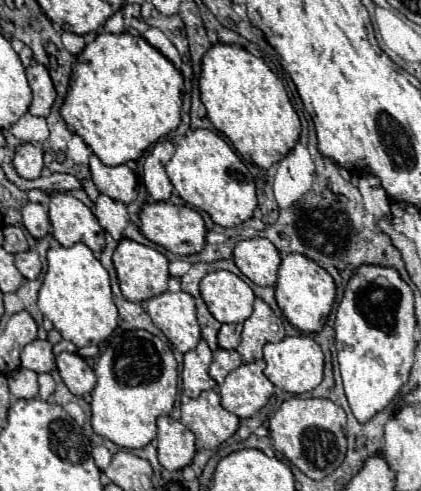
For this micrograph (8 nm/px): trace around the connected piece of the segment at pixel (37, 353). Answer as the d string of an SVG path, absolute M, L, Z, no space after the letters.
M34 340L28 346L24 346L20 354L22 368L34 370L34 372L50 372L56 366L56 356L52 352L52 344L48 340Z

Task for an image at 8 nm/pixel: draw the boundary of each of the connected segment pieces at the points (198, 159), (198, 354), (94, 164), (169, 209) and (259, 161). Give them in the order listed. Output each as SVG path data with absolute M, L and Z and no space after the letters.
M198 128L186 132L184 138L178 140L176 152L166 164L166 172L178 196L190 206L208 212L218 226L238 226L250 220L254 208L258 206L252 174L228 146L228 142L212 130Z
M206 340L184 354L184 370L182 370L182 390L188 398L198 398L200 392L212 390L218 384L210 378L208 366L212 362L212 350L208 348Z
M90 156L90 172L92 172L92 180L96 184L96 188L100 190L100 194L110 196L112 200L130 204L132 200L136 200L136 174L126 166L106 166L100 162L98 156Z
M168 202L144 204L144 208L140 212L140 230L148 240L152 240L154 244L166 248L168 252L172 252L176 256L198 254L206 246L204 218L200 216L200 212L196 212L194 208L188 208L188 206L174 206Z
M214 44L202 58L202 72L200 72L200 100L206 106L208 118L216 130L220 130L240 152L240 156L260 168L270 168L272 164L280 162L298 142L300 136L300 120L294 112L288 94L284 90L282 80L264 64L264 60L252 56L240 46L228 44Z

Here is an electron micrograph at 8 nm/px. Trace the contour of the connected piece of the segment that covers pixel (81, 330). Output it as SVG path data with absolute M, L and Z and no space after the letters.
M84 244L48 250L48 268L38 292L38 308L52 320L64 340L70 340L80 348L100 344L118 326L118 310L112 302L108 272Z

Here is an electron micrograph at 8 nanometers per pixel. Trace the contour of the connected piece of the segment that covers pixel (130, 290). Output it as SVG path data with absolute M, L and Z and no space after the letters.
M122 238L118 242L116 252L114 252L114 268L116 268L116 274L118 274L120 290L122 290L124 298L130 300L130 302L144 302L152 296L166 292L166 286L168 286L168 280L170 280L168 258L162 252L158 252L150 246Z

